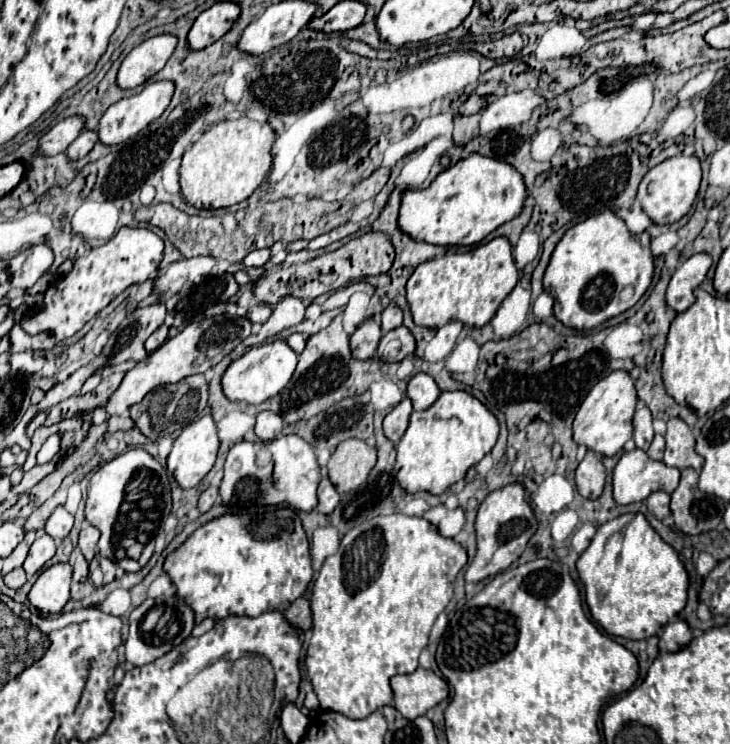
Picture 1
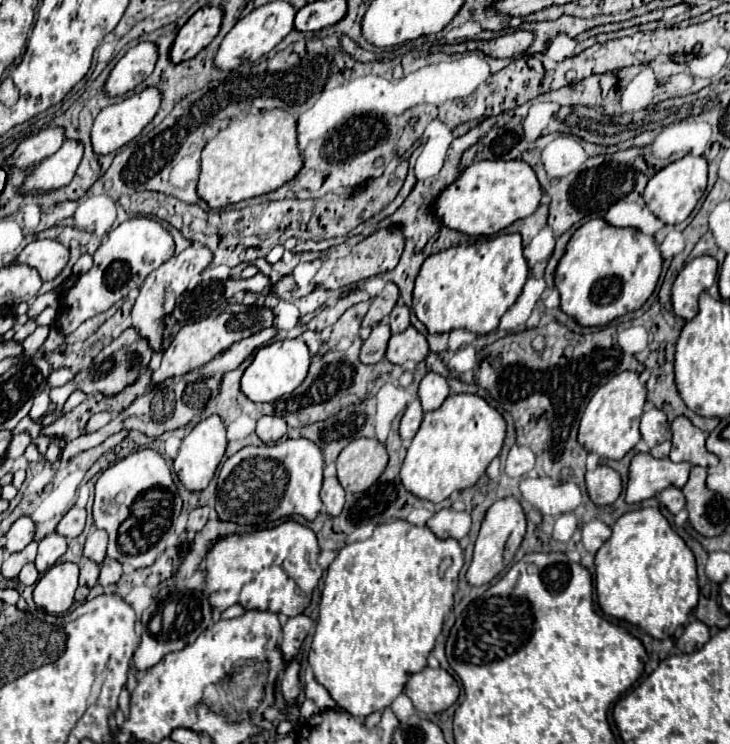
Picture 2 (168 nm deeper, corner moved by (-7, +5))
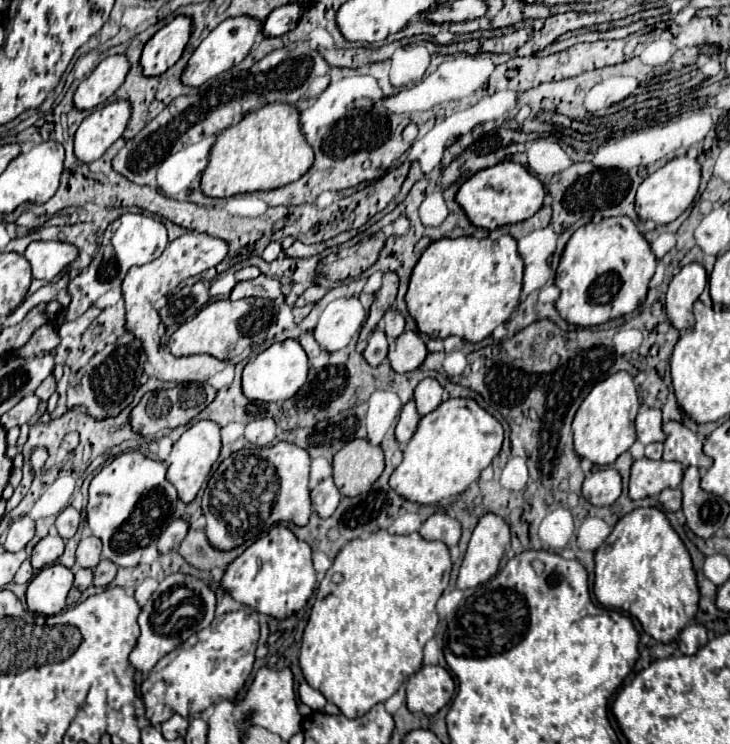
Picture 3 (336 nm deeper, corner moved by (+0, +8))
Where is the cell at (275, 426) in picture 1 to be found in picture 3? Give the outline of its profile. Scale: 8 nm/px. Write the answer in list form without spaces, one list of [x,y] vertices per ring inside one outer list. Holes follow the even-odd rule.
[[[260,416],[245,426],[245,438],[253,446],[267,446],[275,438],[275,422],[273,418]]]

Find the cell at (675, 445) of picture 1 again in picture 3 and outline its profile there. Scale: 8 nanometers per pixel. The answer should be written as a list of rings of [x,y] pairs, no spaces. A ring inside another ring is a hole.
[[[671,420],[663,424],[663,432],[667,434],[663,460],[681,462],[684,468],[697,466],[700,470],[707,470],[711,467],[713,460],[703,452],[703,442],[687,426]]]

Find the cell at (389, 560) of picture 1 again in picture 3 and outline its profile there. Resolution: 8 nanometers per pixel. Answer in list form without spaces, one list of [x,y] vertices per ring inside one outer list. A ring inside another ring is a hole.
[[[379,530],[369,538],[347,542],[317,588],[317,600],[303,632],[299,664],[307,684],[339,706],[341,714],[347,718],[359,718],[375,704],[391,698],[403,680],[421,668],[423,646],[435,636],[439,624],[435,602],[447,588],[449,576],[451,556],[447,544],[441,540],[427,542],[419,532],[399,536]],[[335,572],[343,574],[341,584],[333,584],[331,576]]]

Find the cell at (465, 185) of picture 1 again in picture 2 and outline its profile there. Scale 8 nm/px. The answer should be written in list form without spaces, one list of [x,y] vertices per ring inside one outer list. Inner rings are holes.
[[[478,161],[470,165],[434,203],[434,213],[450,229],[466,235],[496,235],[518,219],[532,215],[542,197],[542,187],[532,167],[524,161]]]

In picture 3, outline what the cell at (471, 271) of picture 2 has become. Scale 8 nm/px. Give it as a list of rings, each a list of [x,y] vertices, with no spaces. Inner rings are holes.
[[[509,234],[497,240],[475,240],[471,236],[455,238],[455,240],[441,238],[435,240],[419,258],[405,300],[409,314],[417,322],[419,332],[429,334],[431,338],[447,338],[455,334],[469,342],[481,342],[499,324],[505,324],[513,308],[519,304],[521,280],[523,280],[523,260],[517,252],[515,238],[511,238]]]

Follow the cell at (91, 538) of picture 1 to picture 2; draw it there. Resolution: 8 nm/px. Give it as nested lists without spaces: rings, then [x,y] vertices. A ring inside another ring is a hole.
[[[100,529],[90,531],[90,535],[84,543],[84,555],[100,565],[106,557],[106,543],[108,543],[108,533],[106,531],[100,531]]]

